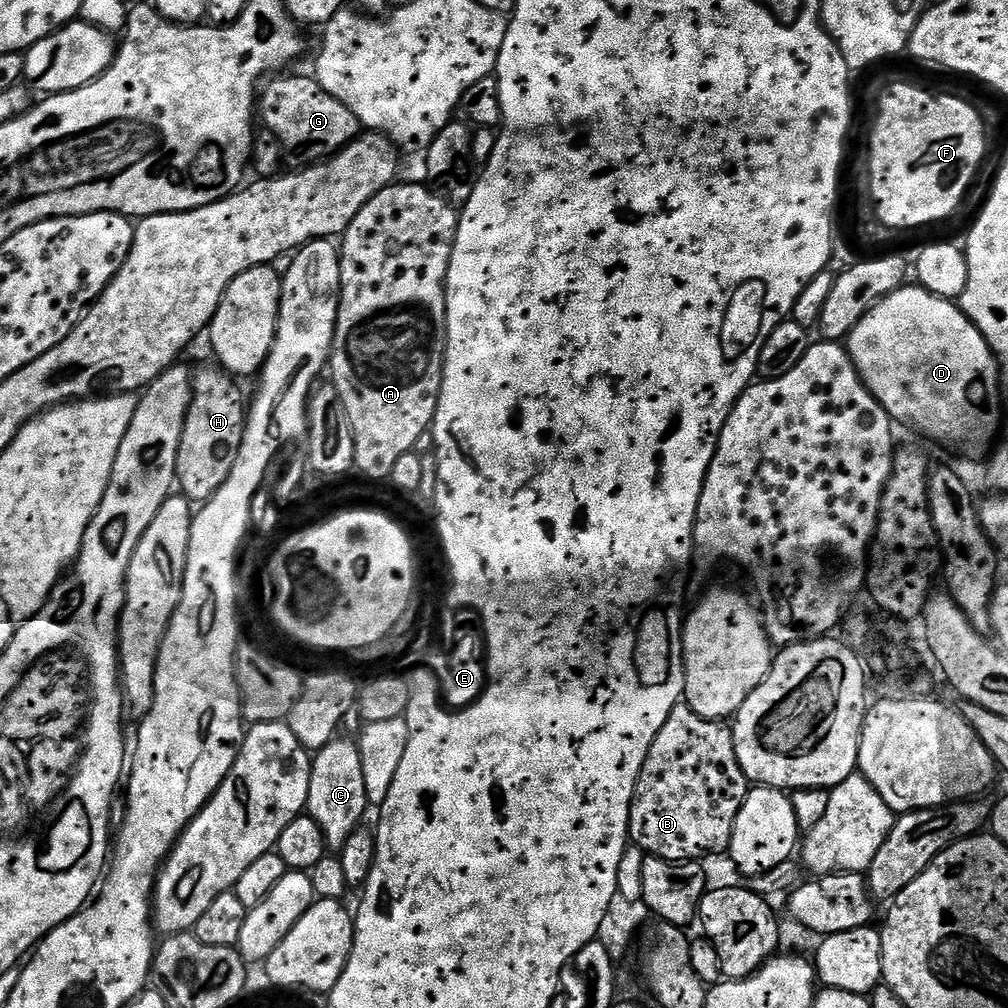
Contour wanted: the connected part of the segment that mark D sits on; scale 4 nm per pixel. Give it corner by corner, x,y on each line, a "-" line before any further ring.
901,286
891,295
884,296
848,336
846,347
854,366
858,370
860,380
870,390
870,394
874,394
876,401
886,409
897,425
905,424
908,428
916,427
922,435
929,436
930,439
937,440
938,443
945,444
946,447
953,448
954,451
961,452
964,456
986,455
985,457
987,457
993,451
994,443
992,444
992,439
995,438
996,431
1000,428
999,404
1002,381
1000,379
1000,365
996,363
996,355
990,350
986,338
982,338
980,331
972,325
967,316
960,311
953,301
944,300
919,286
908,287

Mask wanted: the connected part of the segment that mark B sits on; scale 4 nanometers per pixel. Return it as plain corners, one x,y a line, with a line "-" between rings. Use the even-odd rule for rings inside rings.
681,702
670,718
666,718
666,726
658,730
658,738
654,738
654,746
650,746
650,754
646,754
630,810
628,835
631,843
643,853
663,860
700,862
705,858
719,857
727,853
732,841
734,818
738,810
742,810
742,802
749,791
750,781
736,757
731,727
703,720
687,703

